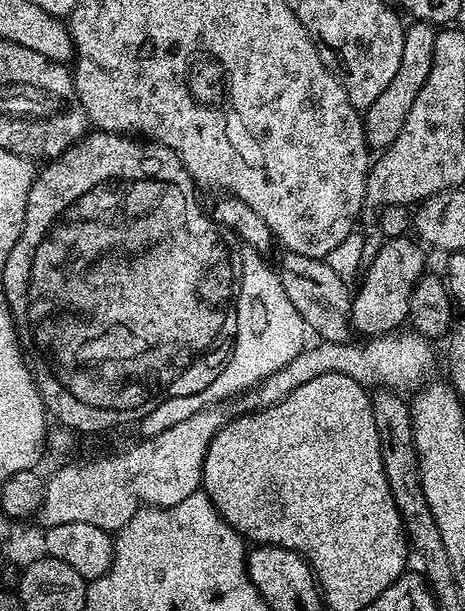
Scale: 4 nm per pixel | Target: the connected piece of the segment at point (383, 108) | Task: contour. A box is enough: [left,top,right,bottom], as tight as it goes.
[363,21,437,149]

